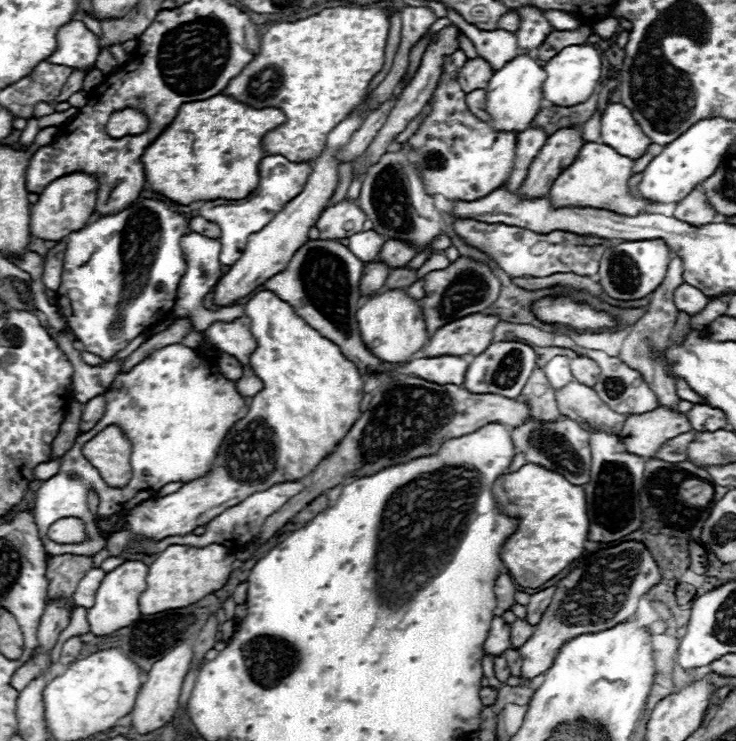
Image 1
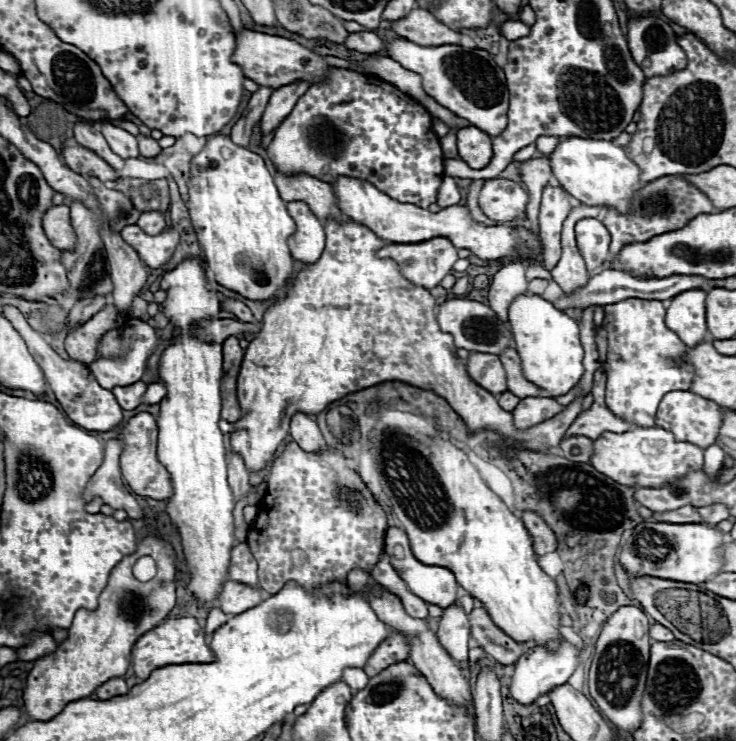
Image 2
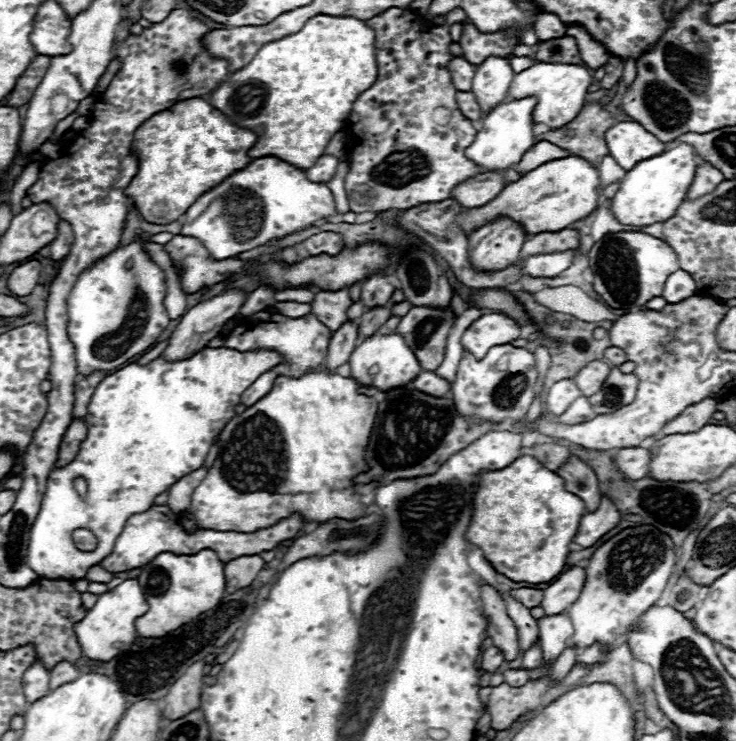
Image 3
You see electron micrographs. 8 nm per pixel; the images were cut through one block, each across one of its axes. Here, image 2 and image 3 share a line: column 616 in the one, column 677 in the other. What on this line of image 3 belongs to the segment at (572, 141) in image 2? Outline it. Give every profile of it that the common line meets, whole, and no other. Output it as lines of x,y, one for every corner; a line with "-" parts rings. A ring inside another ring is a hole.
678,144
660,156
638,162
620,180
620,188
612,198
612,216
626,226
650,226
654,222
664,222
676,214
682,200
686,198
688,186
694,180
696,158
690,144

